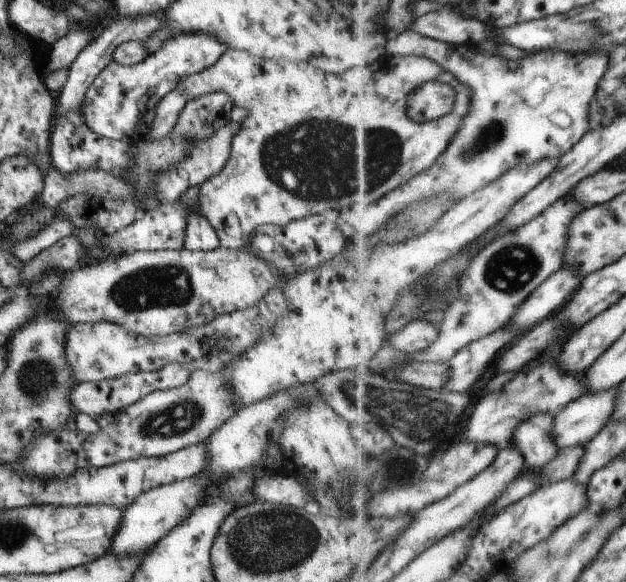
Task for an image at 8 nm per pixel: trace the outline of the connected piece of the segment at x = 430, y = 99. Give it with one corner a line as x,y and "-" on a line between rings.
432,80
418,86
408,96
407,114
419,124
439,120
455,108
455,87
440,80

